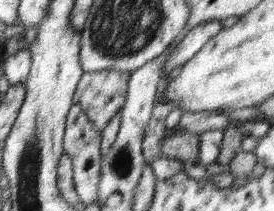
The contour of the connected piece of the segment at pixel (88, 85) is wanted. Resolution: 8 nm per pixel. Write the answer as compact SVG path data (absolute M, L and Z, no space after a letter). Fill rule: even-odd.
M106 69L84 72L73 94L74 104L79 104L93 127L104 130L113 116L123 108L131 72Z

